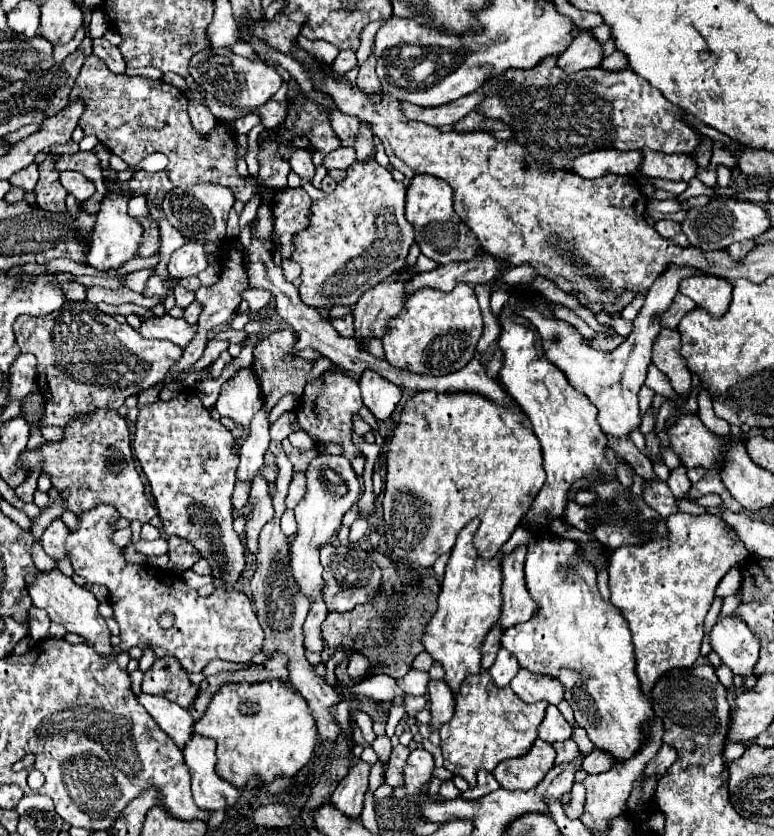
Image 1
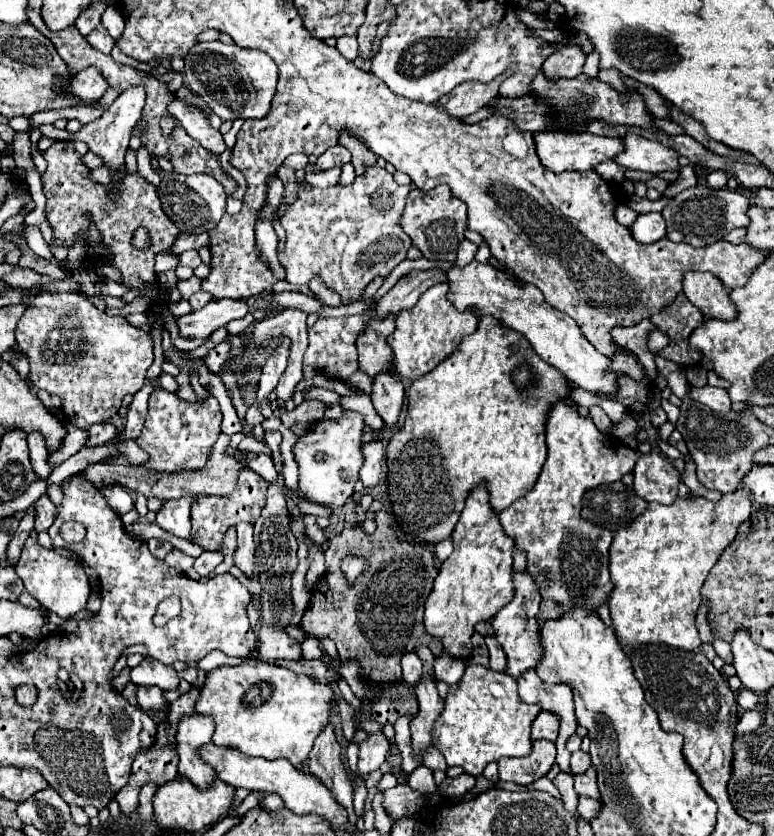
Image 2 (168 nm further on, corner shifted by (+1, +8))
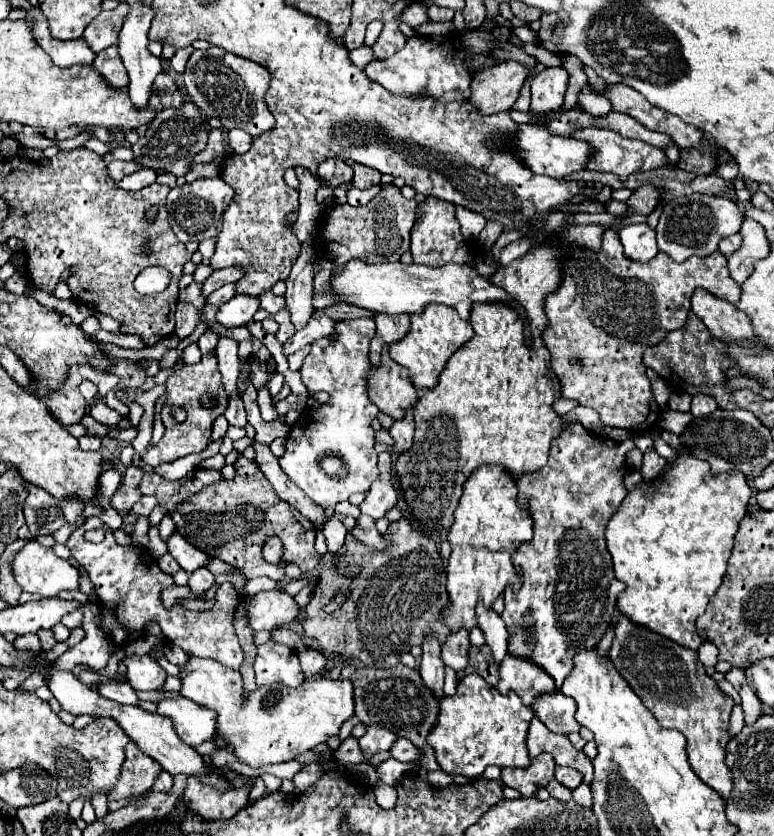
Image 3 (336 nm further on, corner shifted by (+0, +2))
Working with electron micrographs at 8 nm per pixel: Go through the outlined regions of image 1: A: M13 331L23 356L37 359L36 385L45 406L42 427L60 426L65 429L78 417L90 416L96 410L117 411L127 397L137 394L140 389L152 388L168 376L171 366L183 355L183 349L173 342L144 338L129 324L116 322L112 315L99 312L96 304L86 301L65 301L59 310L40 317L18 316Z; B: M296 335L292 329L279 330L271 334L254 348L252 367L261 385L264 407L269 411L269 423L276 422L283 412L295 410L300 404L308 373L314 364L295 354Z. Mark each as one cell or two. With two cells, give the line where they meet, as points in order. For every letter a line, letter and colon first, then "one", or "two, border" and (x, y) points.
A: one
B: two, border (299, 397), (293, 393), (286, 393), (270, 411)

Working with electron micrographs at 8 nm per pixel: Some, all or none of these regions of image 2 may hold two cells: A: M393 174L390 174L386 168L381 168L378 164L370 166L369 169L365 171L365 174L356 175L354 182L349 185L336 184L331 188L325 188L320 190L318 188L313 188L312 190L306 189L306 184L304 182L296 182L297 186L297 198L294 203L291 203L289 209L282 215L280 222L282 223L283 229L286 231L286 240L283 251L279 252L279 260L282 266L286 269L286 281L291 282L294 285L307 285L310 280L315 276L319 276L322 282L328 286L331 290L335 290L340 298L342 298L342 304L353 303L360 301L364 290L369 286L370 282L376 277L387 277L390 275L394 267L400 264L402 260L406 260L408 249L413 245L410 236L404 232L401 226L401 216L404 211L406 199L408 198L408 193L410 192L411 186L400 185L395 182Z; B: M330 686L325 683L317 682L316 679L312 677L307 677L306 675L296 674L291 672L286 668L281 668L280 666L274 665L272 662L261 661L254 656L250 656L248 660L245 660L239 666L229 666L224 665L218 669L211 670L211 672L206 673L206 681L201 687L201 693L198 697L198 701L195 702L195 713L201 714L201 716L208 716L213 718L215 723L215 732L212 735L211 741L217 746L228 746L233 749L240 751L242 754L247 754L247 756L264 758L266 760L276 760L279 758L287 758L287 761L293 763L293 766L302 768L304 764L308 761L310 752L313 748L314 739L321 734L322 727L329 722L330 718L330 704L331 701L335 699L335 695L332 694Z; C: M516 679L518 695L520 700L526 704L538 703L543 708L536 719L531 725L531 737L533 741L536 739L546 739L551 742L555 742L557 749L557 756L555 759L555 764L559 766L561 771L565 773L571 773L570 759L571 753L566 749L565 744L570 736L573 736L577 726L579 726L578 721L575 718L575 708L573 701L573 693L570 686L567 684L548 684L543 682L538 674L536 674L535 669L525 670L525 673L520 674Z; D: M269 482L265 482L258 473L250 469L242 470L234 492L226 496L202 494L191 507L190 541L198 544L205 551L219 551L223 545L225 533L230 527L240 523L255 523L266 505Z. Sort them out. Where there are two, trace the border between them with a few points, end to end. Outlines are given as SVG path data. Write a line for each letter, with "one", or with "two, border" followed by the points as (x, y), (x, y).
A: one
B: one
C: two, border (543, 709), (552, 712), (558, 718), (558, 735), (555, 741)
D: one

